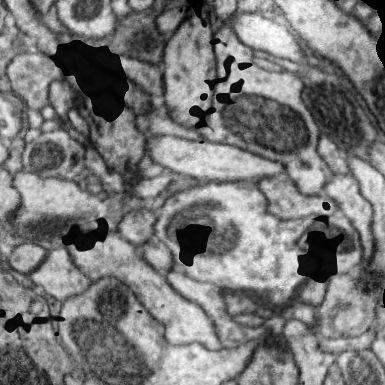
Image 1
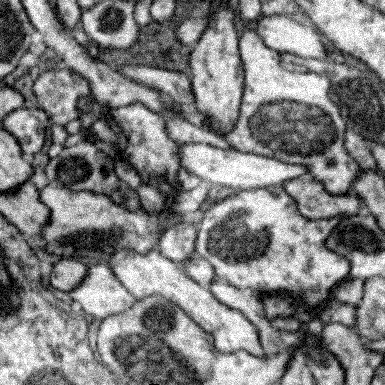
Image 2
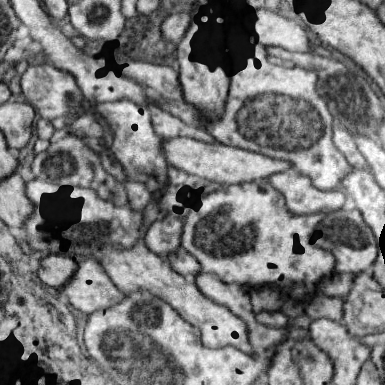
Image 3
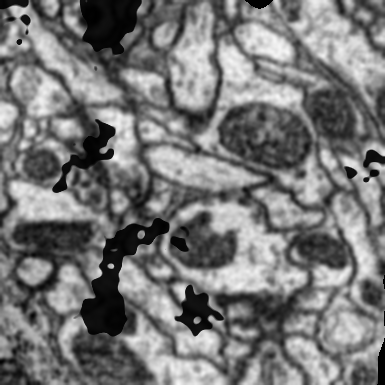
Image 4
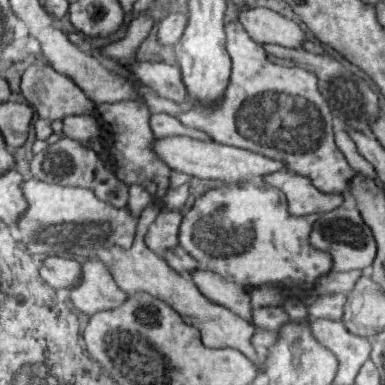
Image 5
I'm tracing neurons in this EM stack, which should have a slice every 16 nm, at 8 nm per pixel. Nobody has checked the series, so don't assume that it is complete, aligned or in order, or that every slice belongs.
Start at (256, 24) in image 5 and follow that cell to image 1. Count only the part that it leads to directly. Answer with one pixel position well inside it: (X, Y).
(258, 32)

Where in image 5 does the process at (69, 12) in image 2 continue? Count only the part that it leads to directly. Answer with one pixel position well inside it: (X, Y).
(56, 3)

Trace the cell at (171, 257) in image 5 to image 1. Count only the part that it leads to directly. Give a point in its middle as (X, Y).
(155, 253)

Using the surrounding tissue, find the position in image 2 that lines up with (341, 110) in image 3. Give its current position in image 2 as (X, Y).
(354, 115)

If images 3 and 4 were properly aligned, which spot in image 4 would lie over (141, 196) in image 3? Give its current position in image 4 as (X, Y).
(122, 201)

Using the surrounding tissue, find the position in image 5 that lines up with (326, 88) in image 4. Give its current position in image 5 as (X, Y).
(338, 71)

